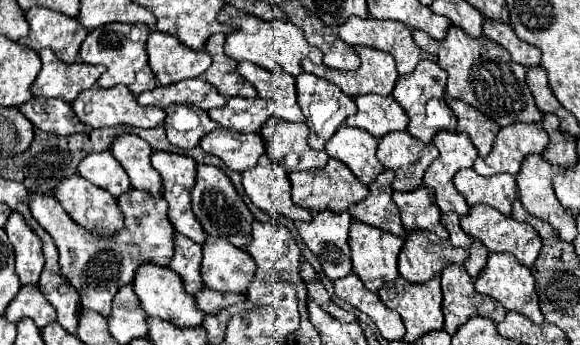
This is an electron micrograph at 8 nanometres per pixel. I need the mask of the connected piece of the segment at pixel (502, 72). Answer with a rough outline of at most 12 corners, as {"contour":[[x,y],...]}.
{"contour":[[411,30],[445,92],[499,126],[541,122],[525,66],[489,38]]}

